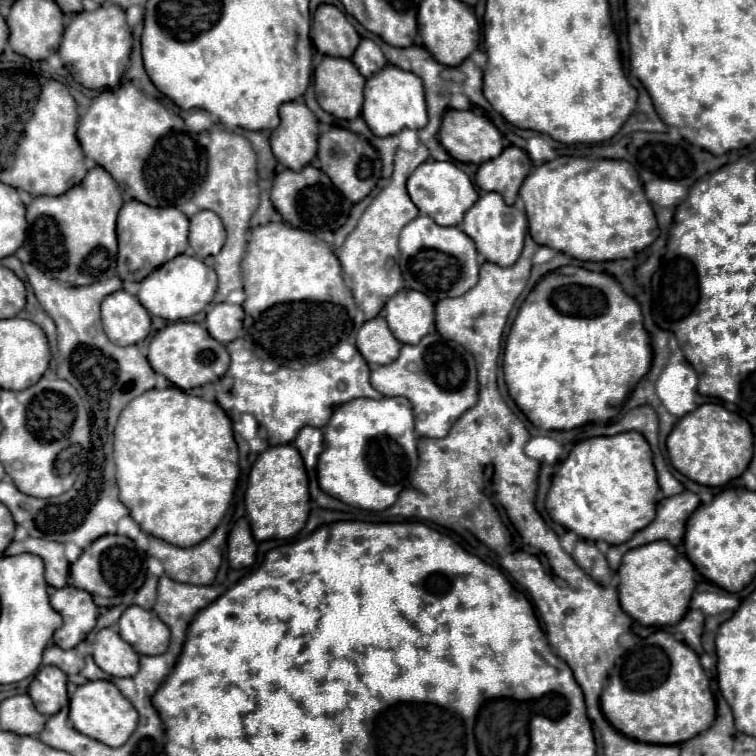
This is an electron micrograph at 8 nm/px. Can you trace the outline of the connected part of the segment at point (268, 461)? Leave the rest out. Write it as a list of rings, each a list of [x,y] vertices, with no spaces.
[[[271,446],[259,454],[249,472],[249,486],[245,492],[245,508],[255,540],[285,540],[295,536],[305,526],[309,512],[307,484],[303,460],[293,446]]]

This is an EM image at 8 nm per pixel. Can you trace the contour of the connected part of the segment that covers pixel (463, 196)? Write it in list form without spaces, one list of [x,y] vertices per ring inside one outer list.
[[[433,158],[425,160],[407,180],[407,192],[413,204],[419,208],[421,214],[431,216],[439,226],[459,226],[465,212],[475,204],[479,198],[475,186],[471,184],[469,176],[459,170],[453,162],[437,162]]]

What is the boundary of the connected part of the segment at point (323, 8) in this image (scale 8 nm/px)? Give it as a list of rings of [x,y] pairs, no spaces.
[[[321,4],[313,16],[311,40],[321,54],[351,58],[361,38],[339,8]]]

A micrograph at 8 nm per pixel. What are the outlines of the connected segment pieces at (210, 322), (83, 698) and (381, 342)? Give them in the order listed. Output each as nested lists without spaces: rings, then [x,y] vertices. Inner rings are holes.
[[[213,304],[205,318],[205,328],[221,344],[229,344],[237,338],[237,332],[243,326],[243,308],[237,304]]]
[[[95,680],[95,682],[85,682],[77,686],[69,706],[69,720],[75,730],[113,748],[123,746],[127,742],[131,732],[135,732],[137,728],[137,718],[139,714],[133,708],[133,704],[117,690],[113,682],[107,682],[107,680]]]
[[[377,316],[373,320],[367,320],[357,332],[357,350],[367,360],[367,364],[381,366],[391,364],[399,356],[401,344],[387,328],[383,316]]]

